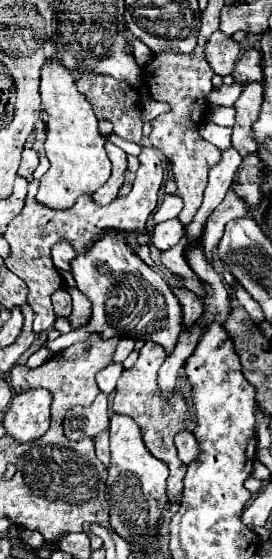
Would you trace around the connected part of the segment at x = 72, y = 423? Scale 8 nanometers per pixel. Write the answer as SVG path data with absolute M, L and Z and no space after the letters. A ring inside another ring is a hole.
M99 393L93 405L89 407L71 407L63 419L65 435L73 441L83 437L95 437L99 431L109 429L109 415L107 415L107 395Z

